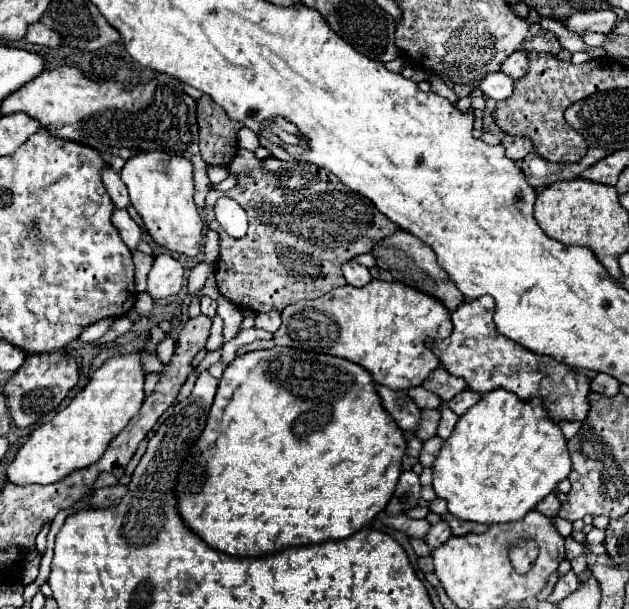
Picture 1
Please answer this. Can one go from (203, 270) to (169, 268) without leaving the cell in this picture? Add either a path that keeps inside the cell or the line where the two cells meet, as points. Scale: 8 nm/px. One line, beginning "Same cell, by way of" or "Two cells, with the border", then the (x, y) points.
Two cells, with the border (184, 289), (185, 277), (187, 276), (187, 269)

